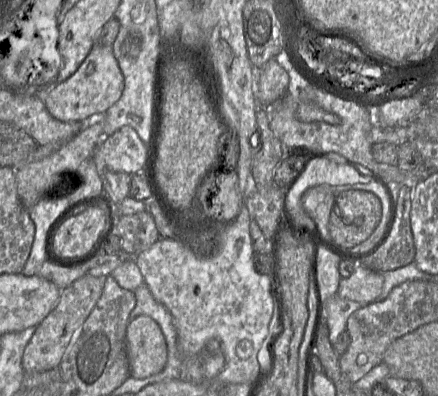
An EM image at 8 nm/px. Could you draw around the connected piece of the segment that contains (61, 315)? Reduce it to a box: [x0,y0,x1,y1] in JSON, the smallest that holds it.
[22,275,107,373]

